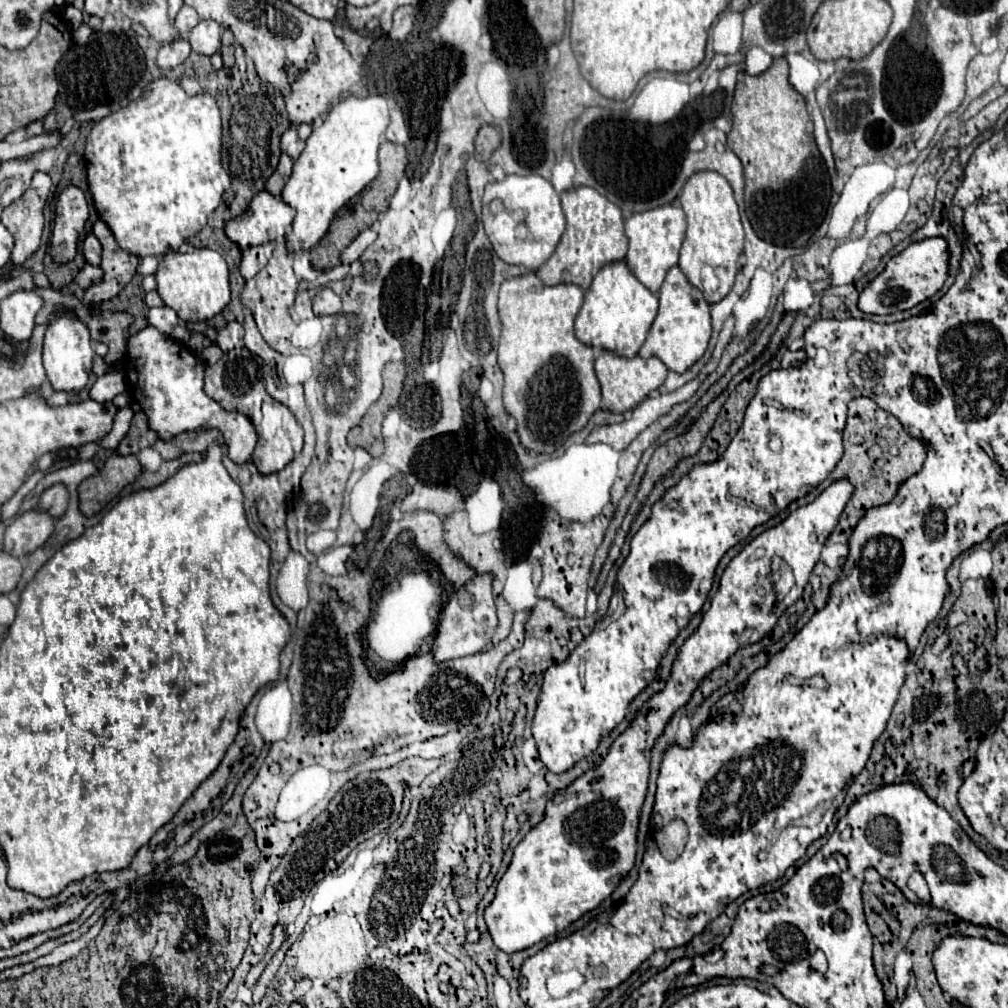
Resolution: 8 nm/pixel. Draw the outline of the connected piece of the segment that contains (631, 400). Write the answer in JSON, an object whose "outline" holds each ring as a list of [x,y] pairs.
{"outline":[[[600,351],[600,355],[596,357],[596,377],[602,387],[602,409],[610,413],[626,413],[634,409],[648,397],[650,391],[660,389],[666,375],[668,375],[668,369],[656,357],[642,359],[636,355],[632,359],[624,359],[608,351]]]}

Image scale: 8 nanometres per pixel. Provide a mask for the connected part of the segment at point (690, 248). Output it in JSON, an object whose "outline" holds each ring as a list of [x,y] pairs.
{"outline":[[[712,171],[694,173],[686,181],[678,201],[688,219],[688,231],[686,231],[686,239],[682,243],[678,267],[682,269],[682,273],[686,275],[690,285],[700,289],[700,269],[704,265],[712,265],[716,277],[720,279],[720,287],[714,293],[704,295],[704,299],[708,303],[718,303],[730,293],[738,269],[740,270],[746,264],[746,256],[743,252],[744,229],[740,223],[740,213],[738,213],[734,195],[732,195],[732,187],[718,173],[712,173]]]}

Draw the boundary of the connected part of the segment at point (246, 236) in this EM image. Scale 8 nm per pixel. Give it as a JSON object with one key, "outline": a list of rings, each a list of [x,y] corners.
{"outline":[[[260,191],[246,213],[226,223],[226,235],[240,247],[264,245],[276,239],[284,239],[294,221],[296,209],[274,197],[268,191]]]}

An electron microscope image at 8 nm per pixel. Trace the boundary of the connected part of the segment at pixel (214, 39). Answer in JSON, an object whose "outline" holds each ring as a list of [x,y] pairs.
{"outline":[[[200,21],[190,31],[188,41],[196,53],[212,57],[220,49],[220,35],[222,35],[222,27],[216,21]]]}

